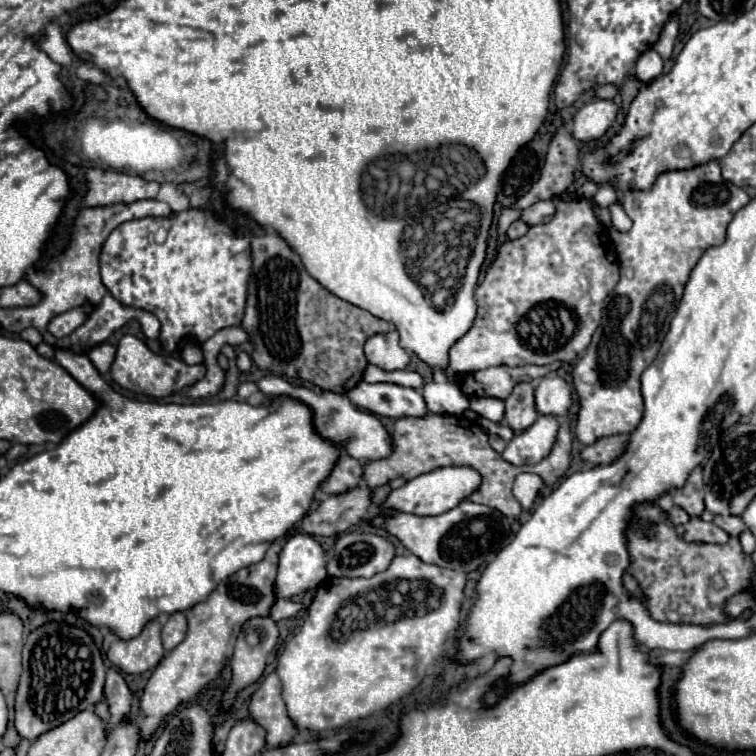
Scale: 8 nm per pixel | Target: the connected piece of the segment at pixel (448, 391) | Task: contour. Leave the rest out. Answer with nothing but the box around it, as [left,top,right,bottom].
[422,382,470,416]

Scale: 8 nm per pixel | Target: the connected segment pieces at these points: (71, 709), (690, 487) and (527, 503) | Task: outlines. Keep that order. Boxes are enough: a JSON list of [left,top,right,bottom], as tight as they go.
[[16,622,106,742],[674,470,704,516],[514,472,544,510]]

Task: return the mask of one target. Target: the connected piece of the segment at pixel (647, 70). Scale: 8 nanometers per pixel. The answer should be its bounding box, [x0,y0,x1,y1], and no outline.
[636,48,664,84]

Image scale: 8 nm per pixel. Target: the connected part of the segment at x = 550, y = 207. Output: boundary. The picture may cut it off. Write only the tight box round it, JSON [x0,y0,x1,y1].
[522,200,556,226]

